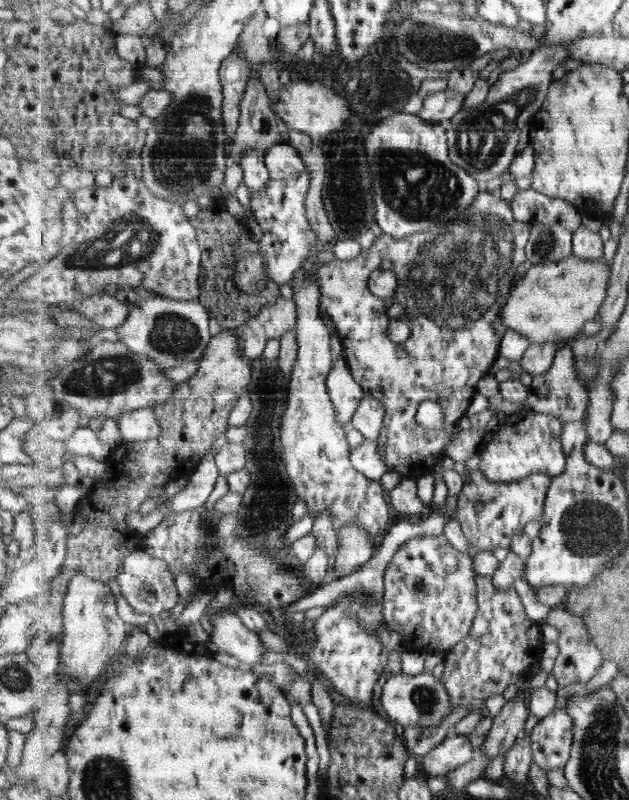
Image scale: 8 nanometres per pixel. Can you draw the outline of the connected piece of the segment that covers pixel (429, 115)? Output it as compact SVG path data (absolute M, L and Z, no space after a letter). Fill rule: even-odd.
M453 88L428 93L417 114L431 124L447 124L463 108L466 96Z

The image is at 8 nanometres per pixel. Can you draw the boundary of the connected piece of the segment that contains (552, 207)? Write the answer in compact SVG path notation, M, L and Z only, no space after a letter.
M532 186L517 192L511 206L514 217L532 228L541 224L562 224L574 233L583 224L582 214L573 203L546 196Z

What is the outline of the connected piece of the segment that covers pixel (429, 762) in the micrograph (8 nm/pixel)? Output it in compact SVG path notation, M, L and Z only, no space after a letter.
M468 735L447 737L438 744L429 754L422 757L418 766L423 769L425 776L443 776L453 772L455 768L473 760L474 746Z

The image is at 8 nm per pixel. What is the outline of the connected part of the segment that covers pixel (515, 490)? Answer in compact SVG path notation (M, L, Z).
M479 469L468 470L470 481L464 483L454 508L432 506L431 514L437 512L443 522L456 520L461 523L465 536L474 549L494 551L496 548L510 548L515 535L523 533L523 528L531 520L543 516L544 504L552 485L552 475L533 474L513 482L495 482L485 477Z

